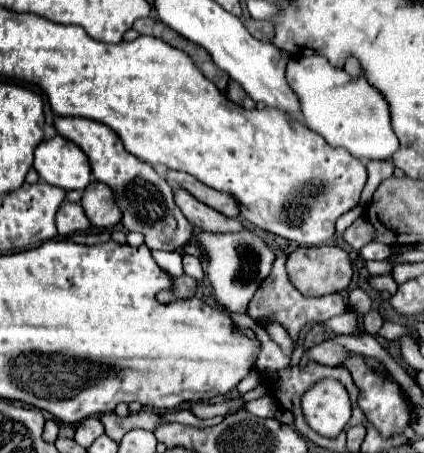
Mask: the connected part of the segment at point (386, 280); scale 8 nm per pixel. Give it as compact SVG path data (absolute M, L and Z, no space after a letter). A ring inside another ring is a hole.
M384 275L384 277L372 277L370 283L372 283L372 287L378 289L378 291L388 291L391 296L396 293L396 283L394 283L394 279L392 279L390 275Z

